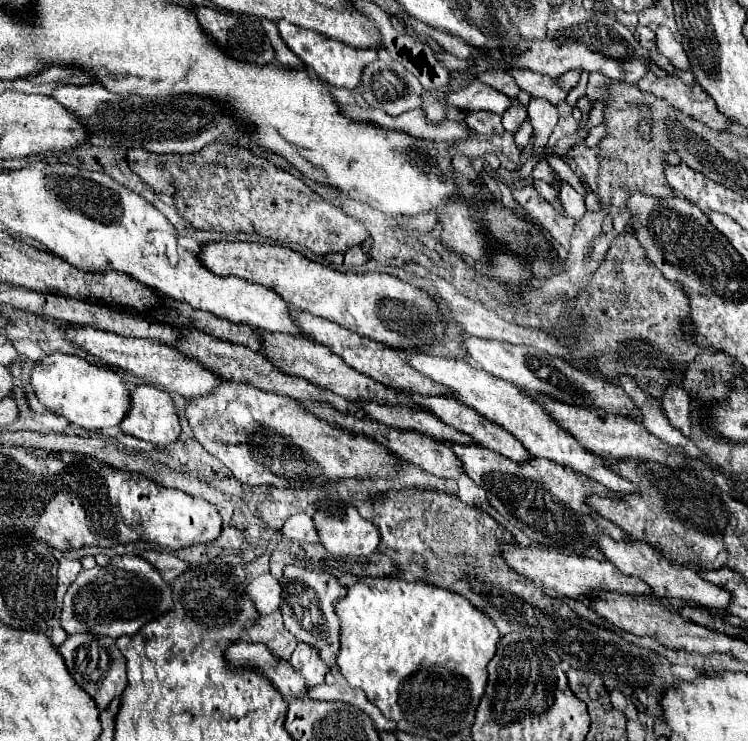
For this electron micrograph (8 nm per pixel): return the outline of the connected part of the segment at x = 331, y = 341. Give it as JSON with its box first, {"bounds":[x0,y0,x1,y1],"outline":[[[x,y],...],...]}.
{"bounds":[292,311,450,395],"outline":[[[294,311],[292,317],[298,323],[298,327],[308,337],[312,337],[316,343],[328,347],[332,353],[342,357],[344,363],[350,365],[352,369],[358,369],[360,373],[366,373],[368,377],[372,377],[374,381],[378,381],[382,385],[388,385],[390,389],[400,389],[400,391],[416,393],[416,395],[450,395],[450,393],[446,393],[446,389],[434,385],[434,381],[430,381],[428,377],[422,377],[422,375],[418,375],[418,371],[410,369],[410,365],[406,365],[406,361],[392,347],[386,347],[386,345],[382,345],[378,341],[372,341],[368,337],[360,337],[358,333],[352,333],[352,331],[340,327],[338,323],[330,323],[326,319],[320,319],[320,317],[304,313],[304,311]]]}

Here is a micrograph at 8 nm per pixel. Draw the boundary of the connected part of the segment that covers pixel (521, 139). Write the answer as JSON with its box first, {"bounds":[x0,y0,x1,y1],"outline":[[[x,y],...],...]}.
{"bounds":[515,118,533,151],"outline":[[[529,118],[522,123],[520,129],[515,133],[515,142],[520,151],[522,151],[528,144],[528,140],[533,133]]]}

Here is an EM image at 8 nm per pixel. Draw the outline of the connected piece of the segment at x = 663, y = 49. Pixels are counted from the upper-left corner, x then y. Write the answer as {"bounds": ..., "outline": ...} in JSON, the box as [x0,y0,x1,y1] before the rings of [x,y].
{"bounds":[656,27,688,69],"outline":[[[658,27],[656,29],[656,43],[658,43],[658,51],[664,57],[668,57],[674,67],[688,69],[688,57],[684,53],[682,45],[674,39],[674,35],[666,27]]]}

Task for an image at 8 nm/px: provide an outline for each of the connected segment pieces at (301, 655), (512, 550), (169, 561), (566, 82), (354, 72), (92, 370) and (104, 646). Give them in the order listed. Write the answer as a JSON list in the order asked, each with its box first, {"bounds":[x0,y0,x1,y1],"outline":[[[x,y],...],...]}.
[{"bounds":[290,645,330,685],"outline":[[[300,645],[296,647],[296,651],[290,657],[292,669],[302,673],[302,677],[306,679],[306,683],[312,685],[322,685],[324,683],[324,675],[330,671],[326,669],[326,665],[322,665],[322,661],[318,661],[318,653],[314,653],[314,649],[310,649],[310,645]]]},{"bounds":[498,543,650,599],"outline":[[[500,543],[498,551],[502,559],[506,561],[506,565],[512,567],[516,573],[528,577],[536,585],[542,585],[546,589],[552,589],[572,599],[582,599],[590,589],[606,589],[606,591],[628,593],[628,595],[648,595],[650,593],[650,587],[644,581],[640,581],[638,577],[620,573],[610,561],[596,561],[592,557],[582,557],[582,555],[564,555],[558,551],[542,549],[534,545],[522,547],[516,543]]]},{"bounds":[144,551,190,583],"outline":[[[148,551],[144,553],[144,557],[162,573],[162,577],[166,577],[168,583],[176,581],[182,573],[190,571],[190,565],[170,553],[156,553],[156,551]]]},{"bounds":[556,71,578,93],"outline":[[[568,71],[568,73],[564,73],[560,79],[556,79],[556,85],[562,89],[562,91],[566,91],[566,93],[570,93],[574,87],[576,87],[576,83],[578,83],[578,71]]]},{"bounds":[276,21,378,89],"outline":[[[278,21],[276,25],[278,25],[280,37],[282,37],[284,43],[288,45],[288,49],[294,51],[294,53],[306,63],[306,67],[308,67],[316,77],[320,77],[322,81],[328,81],[328,85],[346,87],[346,89],[356,89],[356,87],[360,85],[364,67],[378,59],[378,49],[376,49],[376,47],[356,49],[356,47],[350,47],[350,45],[342,45],[342,43],[336,41],[336,39],[330,39],[330,37],[318,33],[318,31],[312,31],[312,29],[296,27],[296,25],[288,23],[288,21]]]},{"bounds":[30,353,130,429],"outline":[[[52,353],[34,365],[30,371],[30,383],[38,401],[54,415],[66,417],[70,425],[78,425],[82,429],[110,429],[118,425],[130,409],[130,391],[122,377],[104,367],[86,361],[84,357]]]},{"bounds":[58,633,128,711],"outline":[[[90,633],[70,635],[58,647],[58,653],[64,657],[66,667],[68,667],[70,675],[74,677],[74,681],[96,701],[96,707],[100,711],[104,711],[112,699],[122,695],[122,691],[124,691],[124,687],[128,683],[126,681],[126,661],[124,661],[122,653],[118,651],[112,637],[90,635]]]}]

